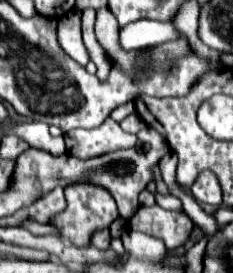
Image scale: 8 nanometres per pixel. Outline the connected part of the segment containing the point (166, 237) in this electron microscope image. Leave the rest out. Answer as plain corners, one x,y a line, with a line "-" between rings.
158,204
154,206
140,206
136,214
126,222
130,230
144,232
148,236
164,240
168,250
176,250
190,240
194,224
190,218
178,210
164,210

